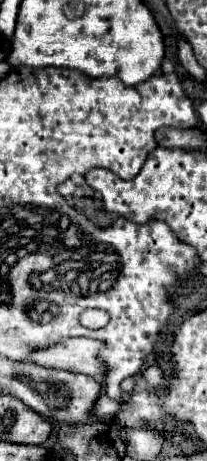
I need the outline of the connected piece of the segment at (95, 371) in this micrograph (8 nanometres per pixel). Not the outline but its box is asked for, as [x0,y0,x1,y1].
[31,337,105,377]

